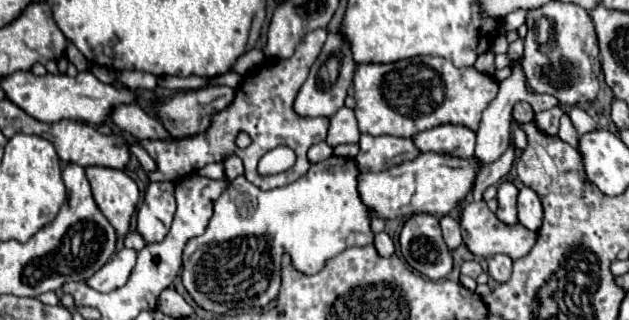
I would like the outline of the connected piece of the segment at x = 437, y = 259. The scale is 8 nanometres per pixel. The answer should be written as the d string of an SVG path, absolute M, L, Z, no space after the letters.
M412 215L402 227L400 247L406 263L430 279L442 279L452 271L452 257L434 215Z

